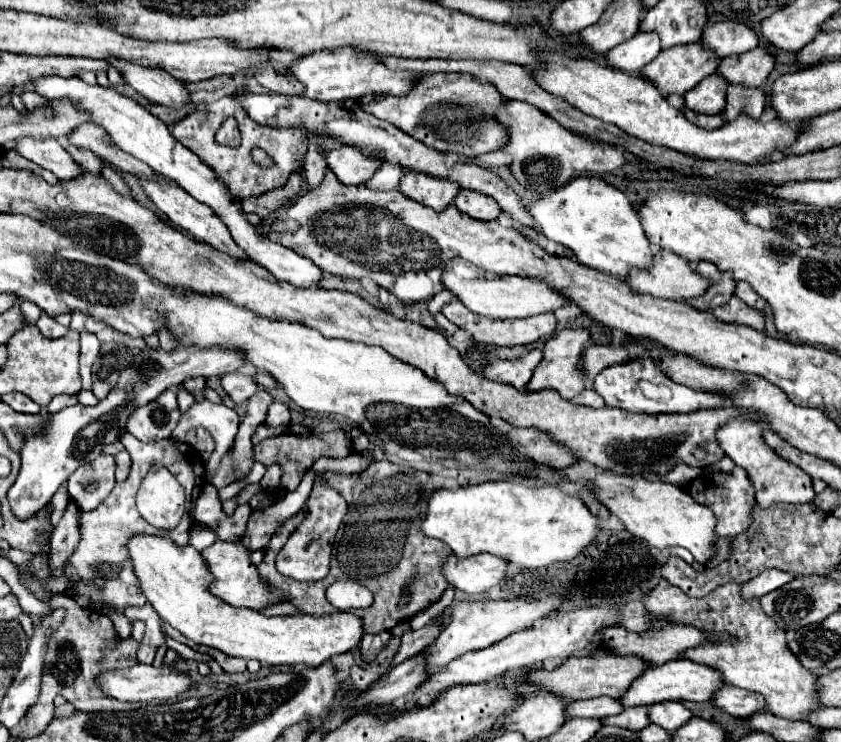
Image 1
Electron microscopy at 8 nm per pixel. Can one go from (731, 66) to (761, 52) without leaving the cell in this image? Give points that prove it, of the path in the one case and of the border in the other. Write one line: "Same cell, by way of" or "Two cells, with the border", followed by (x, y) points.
Same cell, by way of (732, 70)

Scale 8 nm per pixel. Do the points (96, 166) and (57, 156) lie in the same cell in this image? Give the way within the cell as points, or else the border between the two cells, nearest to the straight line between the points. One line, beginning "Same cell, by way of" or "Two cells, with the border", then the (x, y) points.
Two cells, with the border (59, 139), (60, 144), (71, 154), (71, 157), (73, 157), (73, 159), (81, 166), (81, 169), (84, 172)

